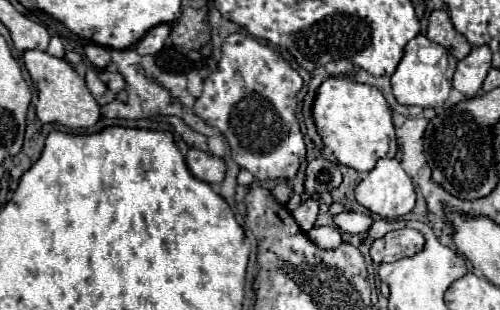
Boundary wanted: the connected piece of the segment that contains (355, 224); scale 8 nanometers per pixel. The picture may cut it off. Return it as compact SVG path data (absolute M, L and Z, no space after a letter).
M341 212L341 214L335 214L333 220L335 220L335 224L343 232L349 232L349 234L367 232L369 226L371 226L371 222L373 222L367 214L359 214L359 212Z

